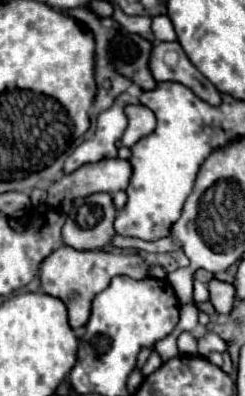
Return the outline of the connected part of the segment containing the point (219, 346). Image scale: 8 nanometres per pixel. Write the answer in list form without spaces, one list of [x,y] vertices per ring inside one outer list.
[[[207,332],[203,338],[199,338],[199,356],[207,356],[209,352],[223,352],[225,348],[227,344],[215,332]]]

